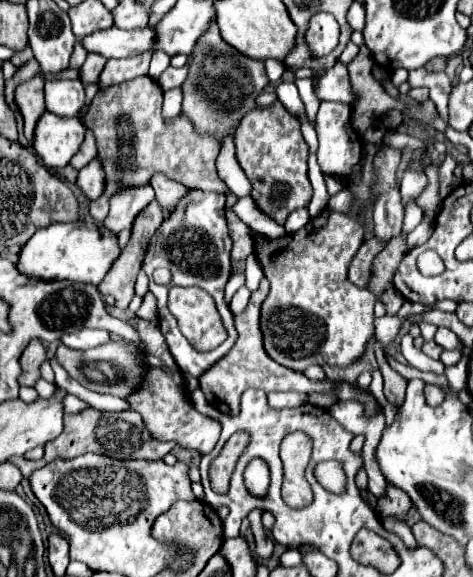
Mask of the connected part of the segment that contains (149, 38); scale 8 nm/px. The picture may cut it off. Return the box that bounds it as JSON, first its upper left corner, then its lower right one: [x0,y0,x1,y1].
[82,25,156,59]

